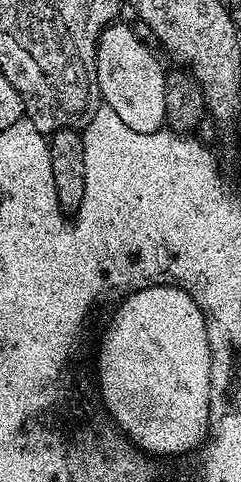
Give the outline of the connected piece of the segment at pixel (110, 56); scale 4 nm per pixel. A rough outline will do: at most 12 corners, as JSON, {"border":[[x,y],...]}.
{"border":[[128,23],[98,35],[96,78],[124,126],[166,124],[166,72]]}

